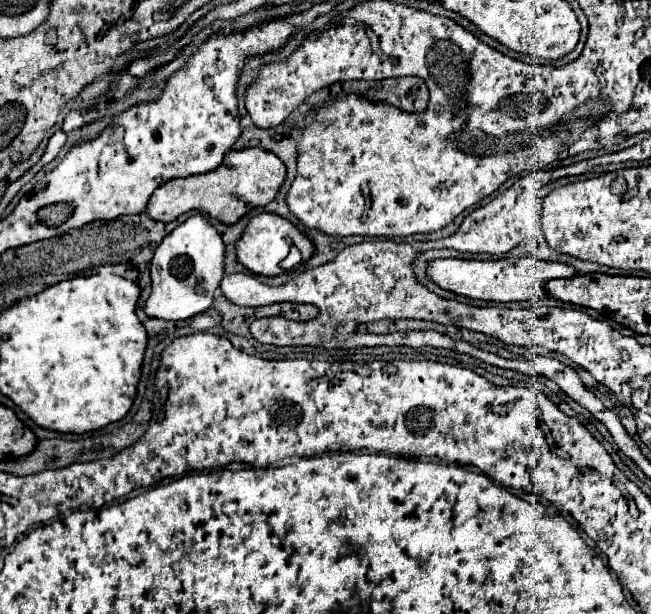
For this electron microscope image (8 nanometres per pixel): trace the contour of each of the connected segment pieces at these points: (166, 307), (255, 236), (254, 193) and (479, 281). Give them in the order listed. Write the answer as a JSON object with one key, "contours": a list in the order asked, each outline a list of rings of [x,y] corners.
{"contours":[[[[200,215],[186,219],[170,235],[162,239],[150,261],[152,293],[146,299],[144,313],[166,321],[194,317],[206,311],[212,301],[220,279],[224,277],[224,243],[220,233],[210,221]]],[[[260,213],[260,215],[252,217],[246,223],[242,235],[236,239],[236,259],[238,259],[240,265],[244,265],[248,271],[252,271],[256,275],[274,277],[274,275],[284,273],[278,267],[278,263],[288,255],[290,243],[300,249],[302,259],[308,259],[312,255],[312,251],[314,251],[312,241],[304,233],[300,233],[290,221],[286,221],[286,219],[278,217],[278,215],[272,215],[272,213]]],[[[258,147],[230,151],[224,155],[222,163],[216,169],[184,179],[170,179],[162,187],[158,187],[146,205],[146,215],[154,221],[168,223],[186,211],[200,211],[212,219],[218,219],[220,223],[232,225],[246,211],[270,203],[276,197],[284,175],[286,169],[282,161],[270,151]]],[[[514,257],[498,261],[466,261],[466,259],[434,259],[426,267],[426,277],[434,281],[440,289],[452,291],[480,301],[526,301],[526,299],[544,299],[544,285],[550,279],[572,277],[576,271],[564,263],[542,261],[536,257]]]]}

